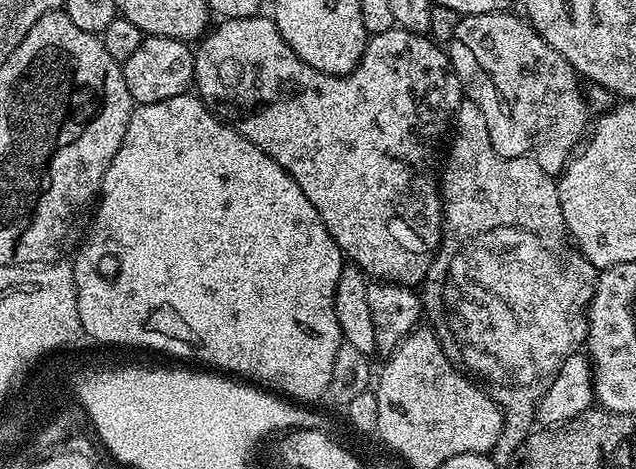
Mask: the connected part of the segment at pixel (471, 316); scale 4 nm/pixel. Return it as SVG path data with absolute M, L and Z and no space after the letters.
M466 98L458 105L458 111L452 117L452 135L449 140L450 153L447 156L445 153L444 163L440 168L442 239L438 241L438 250L434 254L434 261L430 263L430 269L425 278L432 286L438 284L436 310L428 324L434 337L438 339L439 346L442 347L444 354L454 364L454 367L475 381L481 382L486 395L491 396L499 408L503 408L505 404L524 402L526 398L532 398L540 392L544 394L544 388L550 388L556 374L560 374L560 366L564 366L564 362L568 362L568 358L577 356L583 351L590 334L588 313L600 272L568 239L555 177L549 176L540 166L540 162L536 162L531 156L501 156L488 138L488 122L484 122L484 114L480 114L480 106L476 106L476 102Z

